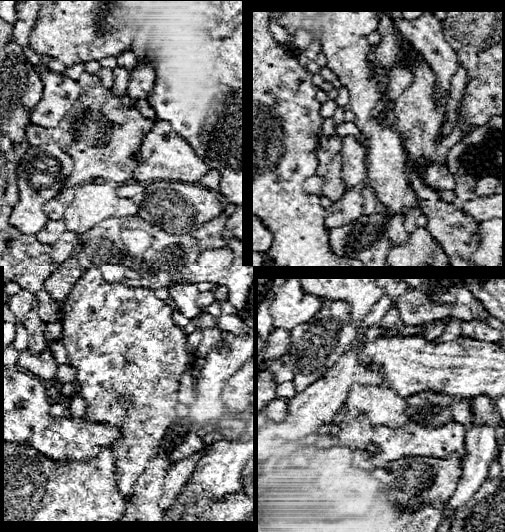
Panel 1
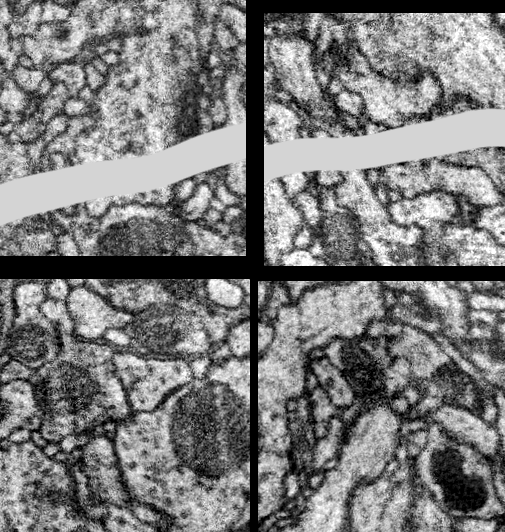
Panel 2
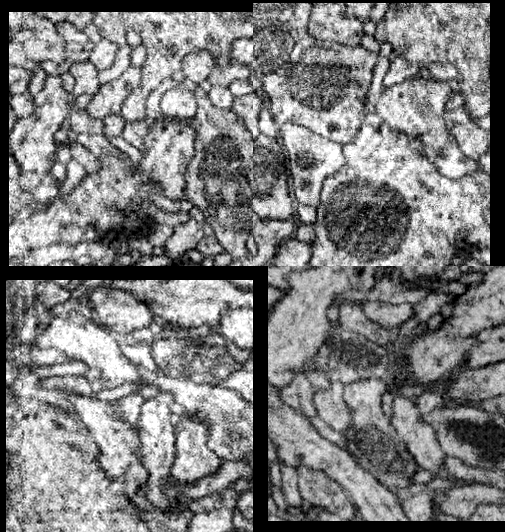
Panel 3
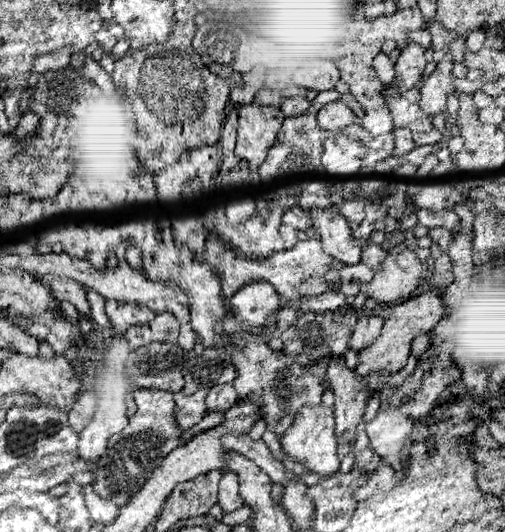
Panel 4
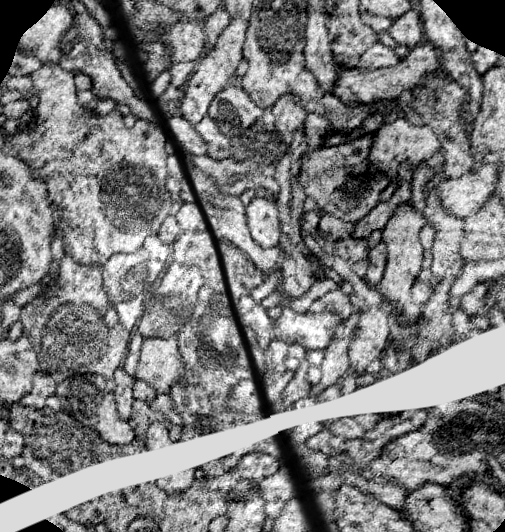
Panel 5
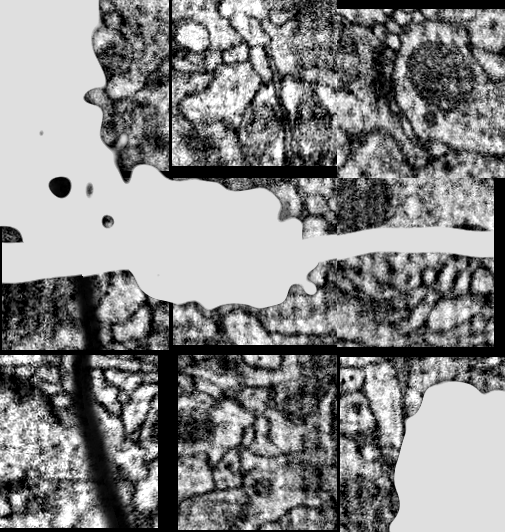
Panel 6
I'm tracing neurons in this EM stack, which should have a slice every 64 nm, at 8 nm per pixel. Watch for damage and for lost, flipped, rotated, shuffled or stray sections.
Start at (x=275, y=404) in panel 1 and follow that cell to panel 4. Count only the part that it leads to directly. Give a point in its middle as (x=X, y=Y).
(x=367, y=328)

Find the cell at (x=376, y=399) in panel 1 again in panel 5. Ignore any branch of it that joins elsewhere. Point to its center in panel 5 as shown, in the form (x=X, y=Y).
(x=398, y=141)

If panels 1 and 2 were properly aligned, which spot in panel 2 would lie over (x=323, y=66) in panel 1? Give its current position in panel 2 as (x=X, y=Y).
(x=273, y=528)

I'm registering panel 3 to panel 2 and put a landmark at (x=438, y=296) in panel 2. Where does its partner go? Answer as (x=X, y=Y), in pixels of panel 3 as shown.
(x=283, y=433)

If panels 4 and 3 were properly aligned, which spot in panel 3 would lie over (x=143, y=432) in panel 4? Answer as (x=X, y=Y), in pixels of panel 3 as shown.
(x=374, y=430)

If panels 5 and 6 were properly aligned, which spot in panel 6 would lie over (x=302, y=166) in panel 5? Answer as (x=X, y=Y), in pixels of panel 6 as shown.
(x=254, y=411)

